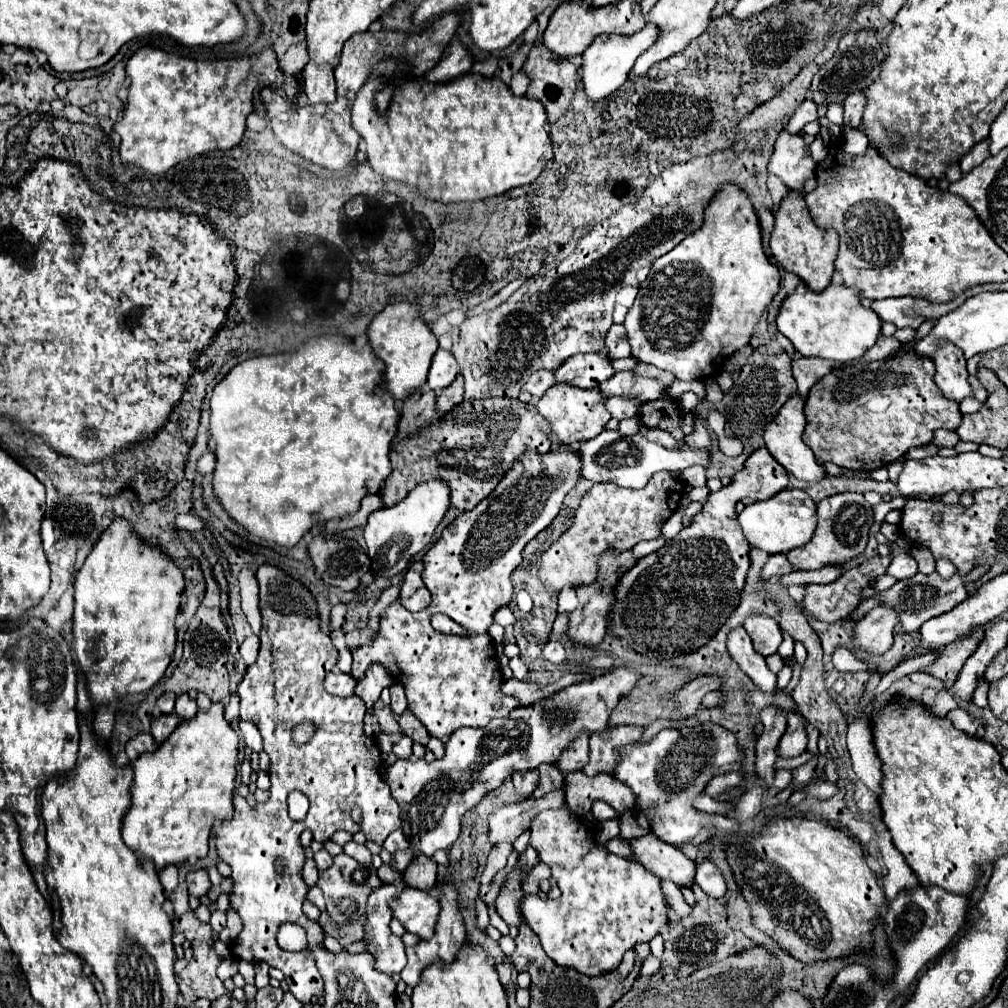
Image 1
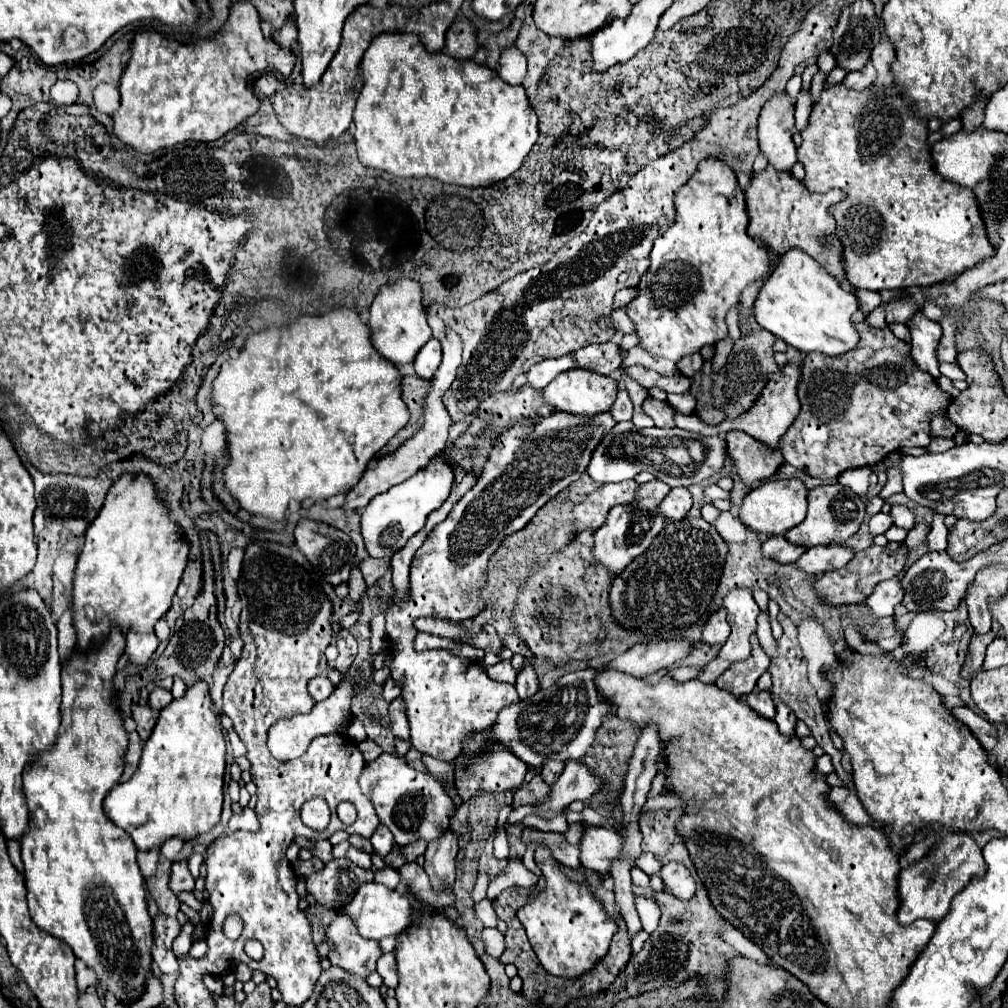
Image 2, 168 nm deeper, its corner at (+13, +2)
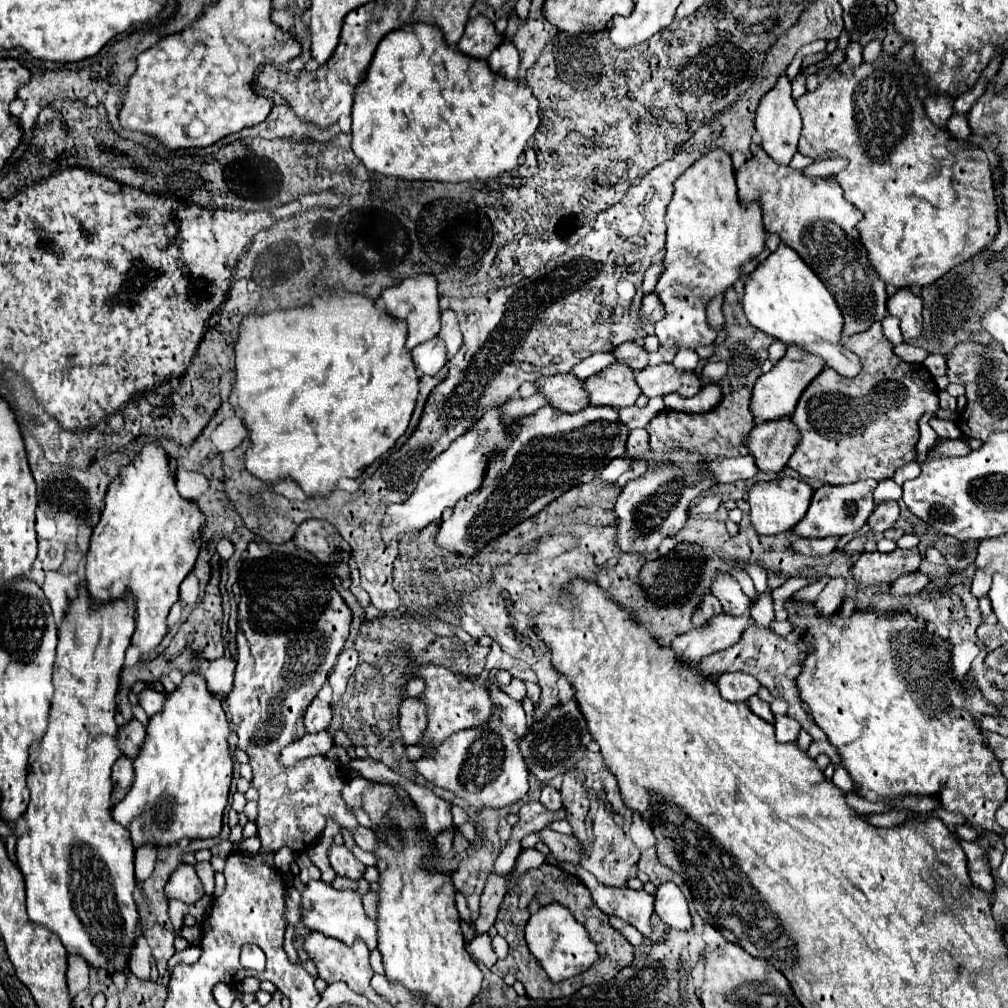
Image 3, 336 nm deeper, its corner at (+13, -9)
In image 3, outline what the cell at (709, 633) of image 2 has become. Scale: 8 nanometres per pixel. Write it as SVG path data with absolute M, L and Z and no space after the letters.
M706 596L704 600L702 600L702 604L696 608L696 612L694 612L694 616L692 616L692 624L696 626L696 628L702 628L702 626L706 626L716 614L722 614L724 610L722 610L722 604L714 598L714 596Z

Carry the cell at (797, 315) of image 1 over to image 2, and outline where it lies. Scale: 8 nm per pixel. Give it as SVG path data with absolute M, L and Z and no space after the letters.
M790 249L778 257L774 271L764 281L760 293L754 301L754 317L760 327L764 327L766 331L784 339L788 345L792 345L794 349L798 349L802 353L818 351L818 353L826 353L826 355L842 355L856 347L858 333L852 325L852 313L856 309L858 309L856 297L850 291L846 291L842 285L838 285L836 279L830 273L826 273L826 269L822 269L810 255L802 253L800 249Z

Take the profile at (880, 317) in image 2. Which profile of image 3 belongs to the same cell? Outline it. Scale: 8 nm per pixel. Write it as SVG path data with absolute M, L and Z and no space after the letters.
M908 288L898 290L888 300L888 312L890 316L900 318L900 330L904 336L904 342L916 340L922 336L922 298L910 292Z

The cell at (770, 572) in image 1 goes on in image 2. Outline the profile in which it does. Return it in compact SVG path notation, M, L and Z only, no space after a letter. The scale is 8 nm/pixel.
M768 537L762 545L762 551L766 557L780 561L780 563L794 563L806 549L802 549L802 545L790 545L790 541L786 541L786 537Z

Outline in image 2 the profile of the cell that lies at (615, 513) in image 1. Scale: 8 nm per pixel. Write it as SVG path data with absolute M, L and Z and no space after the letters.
M622 481L622 483L608 483L602 485L598 491L590 493L580 505L574 507L574 519L576 519L576 531L584 531L584 529L598 529L600 525L604 525L608 511L622 503L630 503L634 501L634 493L638 489L636 481Z

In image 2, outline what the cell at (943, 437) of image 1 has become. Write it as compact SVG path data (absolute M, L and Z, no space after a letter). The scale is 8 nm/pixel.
M946 415L932 417L932 435L936 437L954 437L958 433L958 427L950 421Z

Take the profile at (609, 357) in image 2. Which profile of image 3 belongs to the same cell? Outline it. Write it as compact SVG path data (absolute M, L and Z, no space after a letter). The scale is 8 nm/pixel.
M626 342L620 344L618 348L614 348L614 358L616 362L624 362L626 366L638 370L644 370L648 366L648 352L642 346L636 346L634 342Z

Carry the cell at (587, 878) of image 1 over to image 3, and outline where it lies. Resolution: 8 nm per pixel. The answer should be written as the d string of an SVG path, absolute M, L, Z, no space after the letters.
M556 902L542 906L542 910L530 916L526 924L526 942L552 982L562 982L572 976L578 976L598 960L596 942L588 936L586 926L582 926L566 906Z

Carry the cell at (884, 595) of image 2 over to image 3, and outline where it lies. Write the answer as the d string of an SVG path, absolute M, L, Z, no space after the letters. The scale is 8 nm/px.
M912 572L910 576L904 576L902 580L898 580L898 584L892 584L890 594L892 594L894 598L916 596L916 594L920 594L920 592L926 588L928 582L930 582L928 576L924 576L924 574L920 574L920 572Z

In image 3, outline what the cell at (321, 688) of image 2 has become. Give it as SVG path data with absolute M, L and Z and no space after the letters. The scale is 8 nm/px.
M314 698L312 704L310 704L308 710L306 710L306 716L304 716L306 732L326 730L326 728L330 726L330 720L332 720L330 704L324 702L324 700L320 700L320 698Z

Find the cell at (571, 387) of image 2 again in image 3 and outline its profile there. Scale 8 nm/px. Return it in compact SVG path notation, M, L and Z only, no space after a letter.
M612 364L602 372L584 380L584 392L588 394L588 406L634 406L642 394L634 382L634 372L624 364Z

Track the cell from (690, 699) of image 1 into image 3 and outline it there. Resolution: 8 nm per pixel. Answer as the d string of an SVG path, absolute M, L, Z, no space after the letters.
M718 576L712 584L712 594L722 602L724 612L730 616L744 616L752 604L732 576Z

